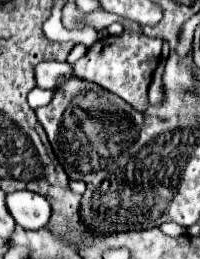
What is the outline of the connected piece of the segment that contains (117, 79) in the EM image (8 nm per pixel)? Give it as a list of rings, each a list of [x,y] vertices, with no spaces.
[[[122,32],[120,36],[108,36],[94,42],[88,52],[74,64],[76,76],[96,82],[112,94],[126,100],[134,110],[144,112],[148,108],[148,89],[152,74],[161,59],[162,40],[148,38],[138,32]]]

